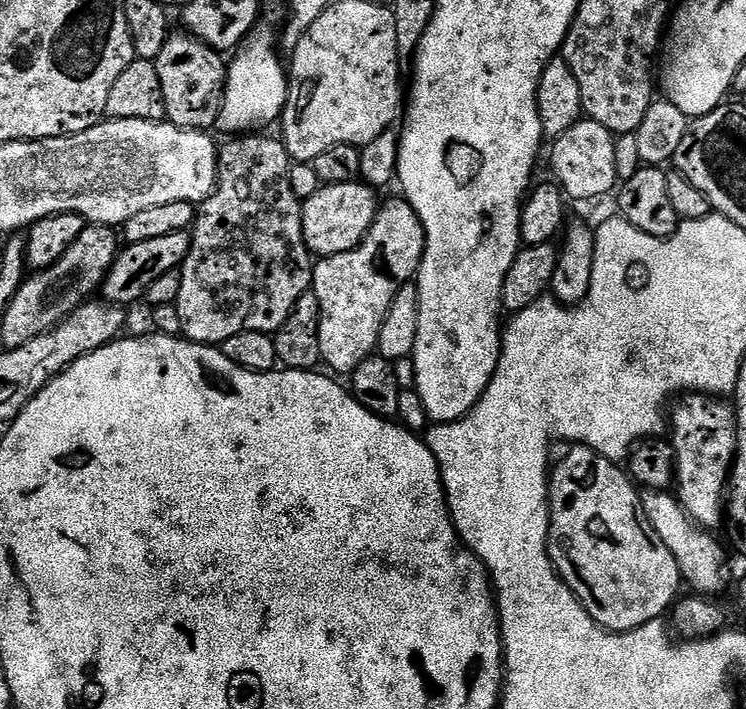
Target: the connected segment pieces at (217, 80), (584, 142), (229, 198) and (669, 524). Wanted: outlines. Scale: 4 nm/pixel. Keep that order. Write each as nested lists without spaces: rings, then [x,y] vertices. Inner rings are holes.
[[[187,31],[169,35],[162,54],[154,61],[158,82],[162,82],[162,98],[166,102],[167,123],[175,128],[189,128],[195,132],[215,129],[218,114],[224,105],[224,87],[228,77],[225,57],[209,44],[204,44]]]
[[[582,118],[566,134],[562,134],[551,145],[552,172],[555,183],[559,184],[569,201],[596,200],[604,196],[612,187],[615,189],[618,179],[615,170],[615,144],[617,137],[606,126],[593,120]]]
[[[240,134],[228,145],[219,149],[220,175],[216,182],[216,189],[200,201],[196,208],[196,219],[191,226],[192,241],[190,242],[190,254],[186,254],[184,263],[180,265],[181,289],[178,292],[175,302],[178,310],[178,318],[182,318],[183,339],[191,340],[194,344],[207,344],[209,346],[219,346],[226,342],[226,338],[234,338],[234,334],[243,332],[267,332],[274,334],[290,318],[290,310],[294,310],[294,302],[302,298],[302,294],[309,292],[312,286],[312,270],[314,267],[314,257],[306,246],[306,238],[302,230],[302,214],[304,213],[302,202],[294,194],[294,186],[290,186],[290,174],[293,161],[288,155],[287,148],[284,147],[283,139],[268,134]]]
[[[653,488],[641,491],[642,510],[646,510],[646,518],[650,518],[650,526],[654,526],[658,538],[666,542],[666,550],[674,554],[674,562],[678,562],[678,570],[685,581],[693,584],[697,593],[709,598],[724,588],[724,548],[715,540],[711,531],[705,530],[689,516],[680,505],[679,499],[671,491],[659,492]]]

